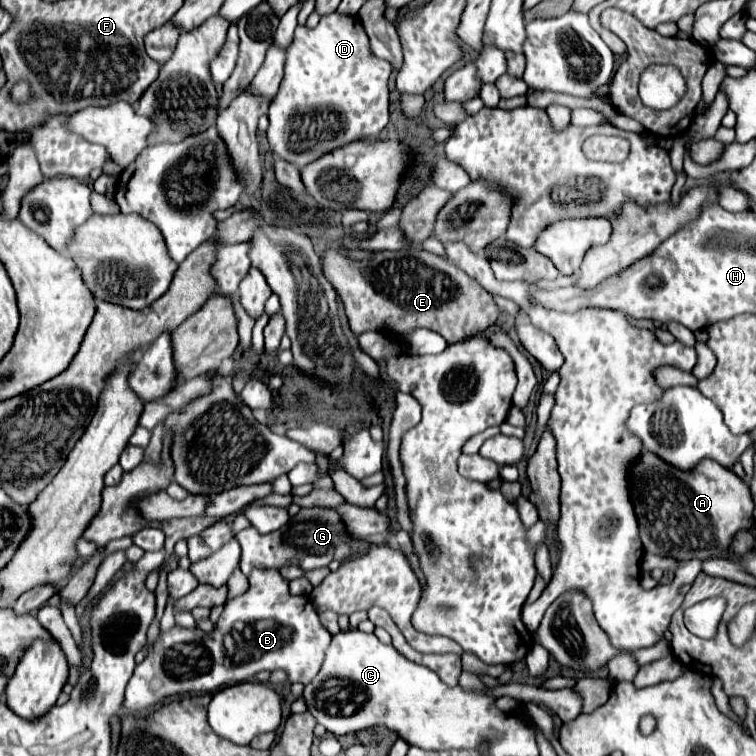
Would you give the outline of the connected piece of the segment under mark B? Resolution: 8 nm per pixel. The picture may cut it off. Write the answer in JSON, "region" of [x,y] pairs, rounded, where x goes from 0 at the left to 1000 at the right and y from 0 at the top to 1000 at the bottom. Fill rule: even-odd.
{"region":[[[337,750],[337,755],[332,755],[329,761],[329,779],[321,787],[298,795],[298,806],[279,837],[271,837],[261,829],[247,832],[231,827],[224,835],[210,837],[205,848],[197,851],[192,874],[179,882],[179,890],[168,903],[163,933],[171,943],[187,943],[192,935],[224,919],[255,917],[255,914],[284,917],[298,906],[327,901],[337,896],[343,888],[366,888],[366,885],[380,888],[385,903],[406,906],[409,898],[414,898],[422,890],[435,851],[438,851],[438,837],[425,827],[411,792],[403,787],[385,787],[382,769],[374,766],[366,753]]]}

